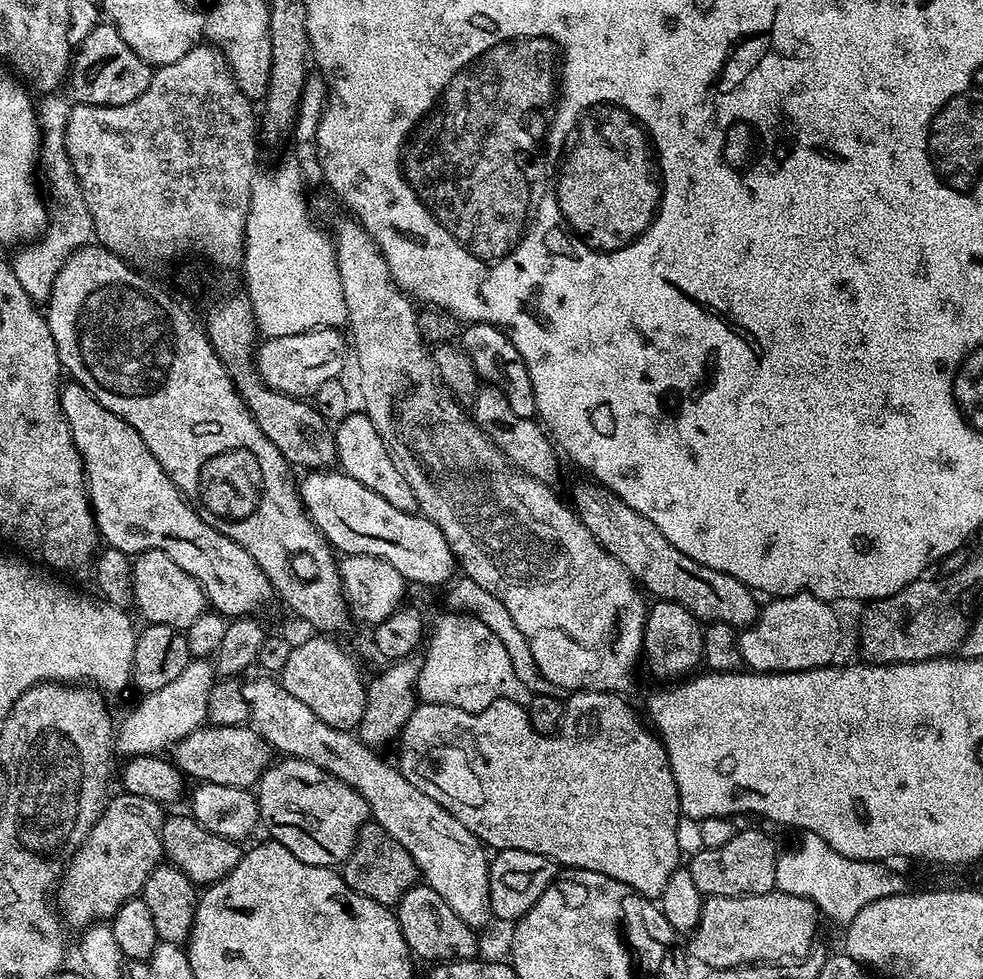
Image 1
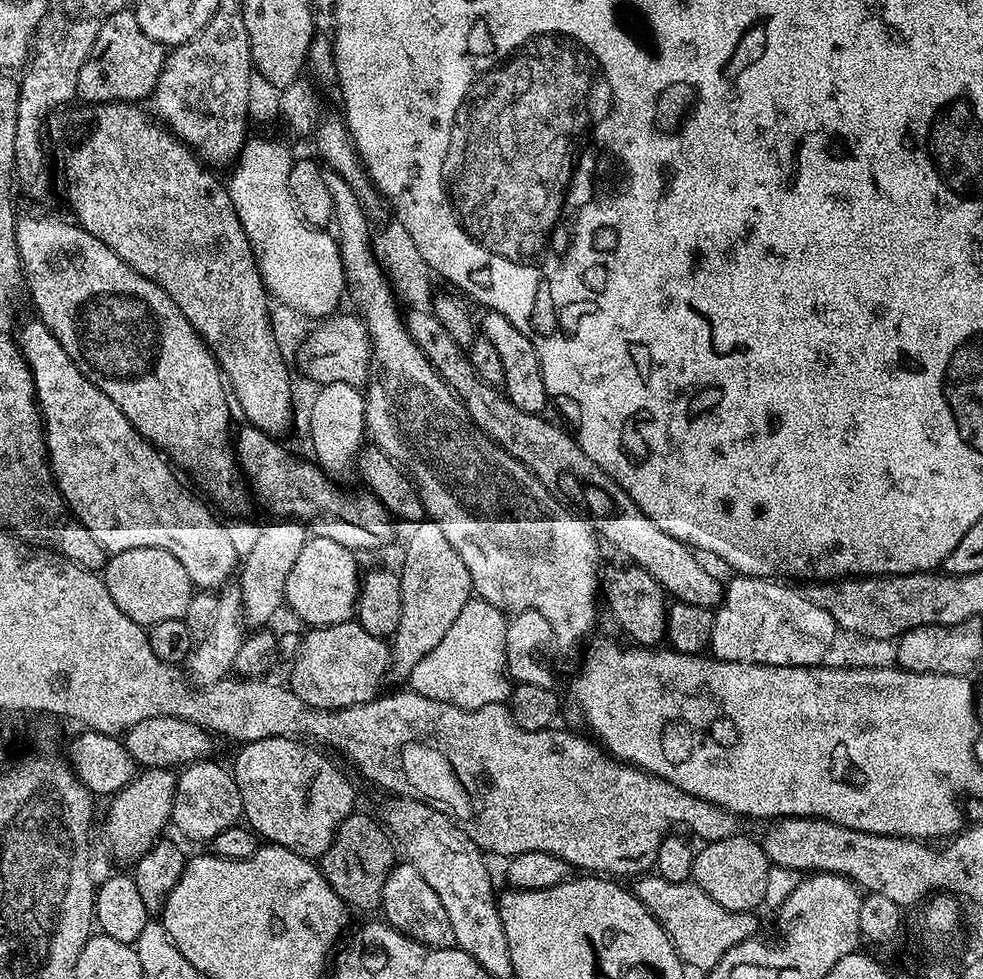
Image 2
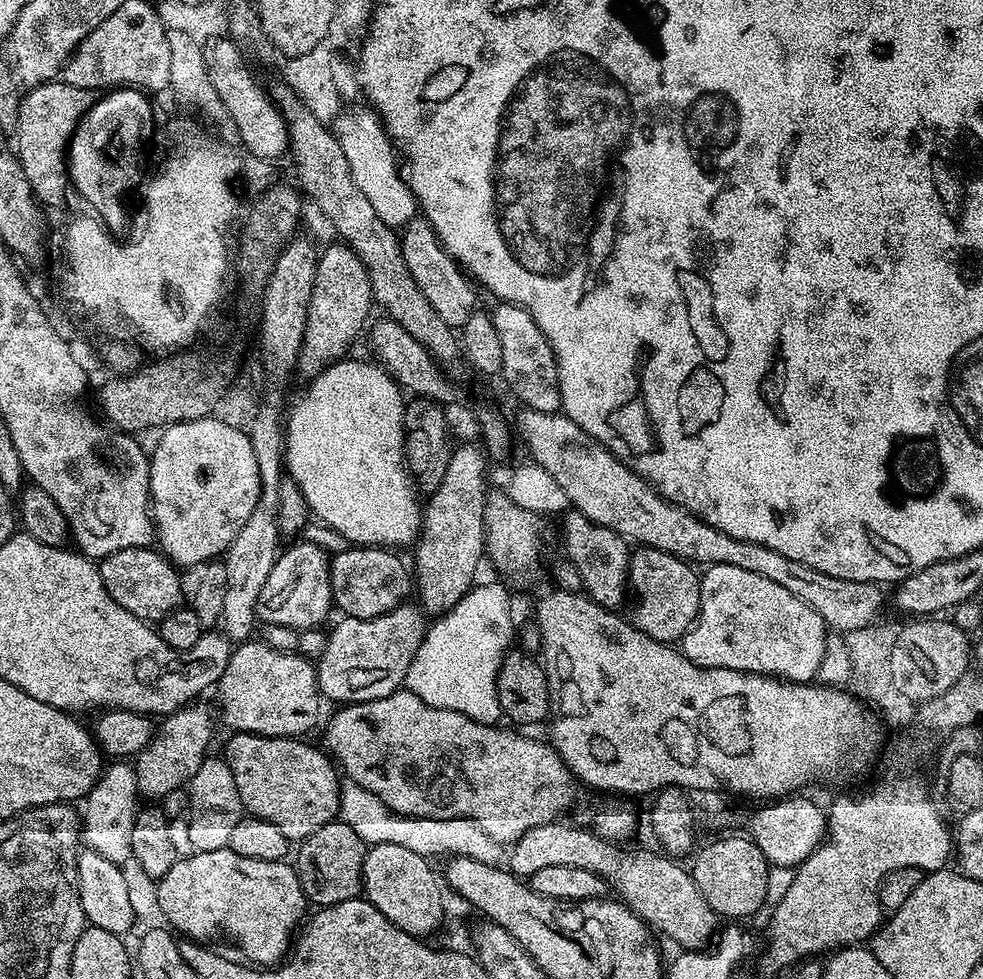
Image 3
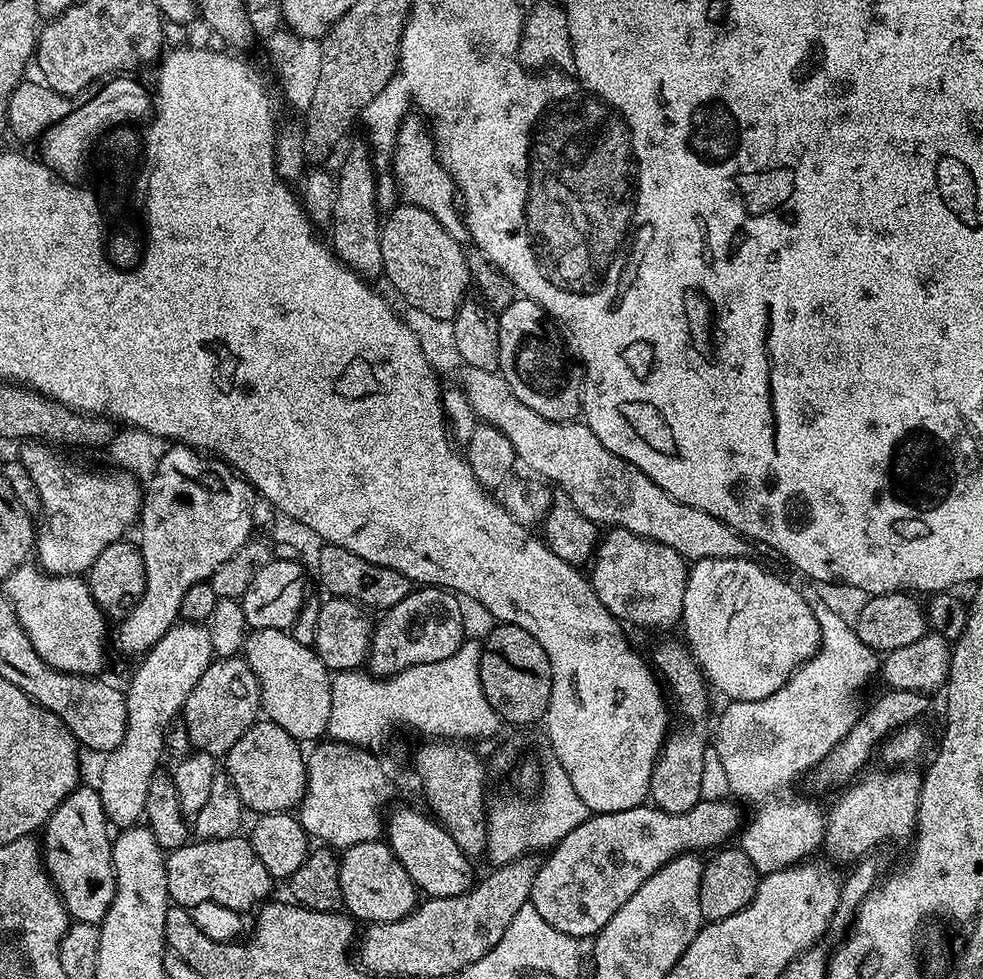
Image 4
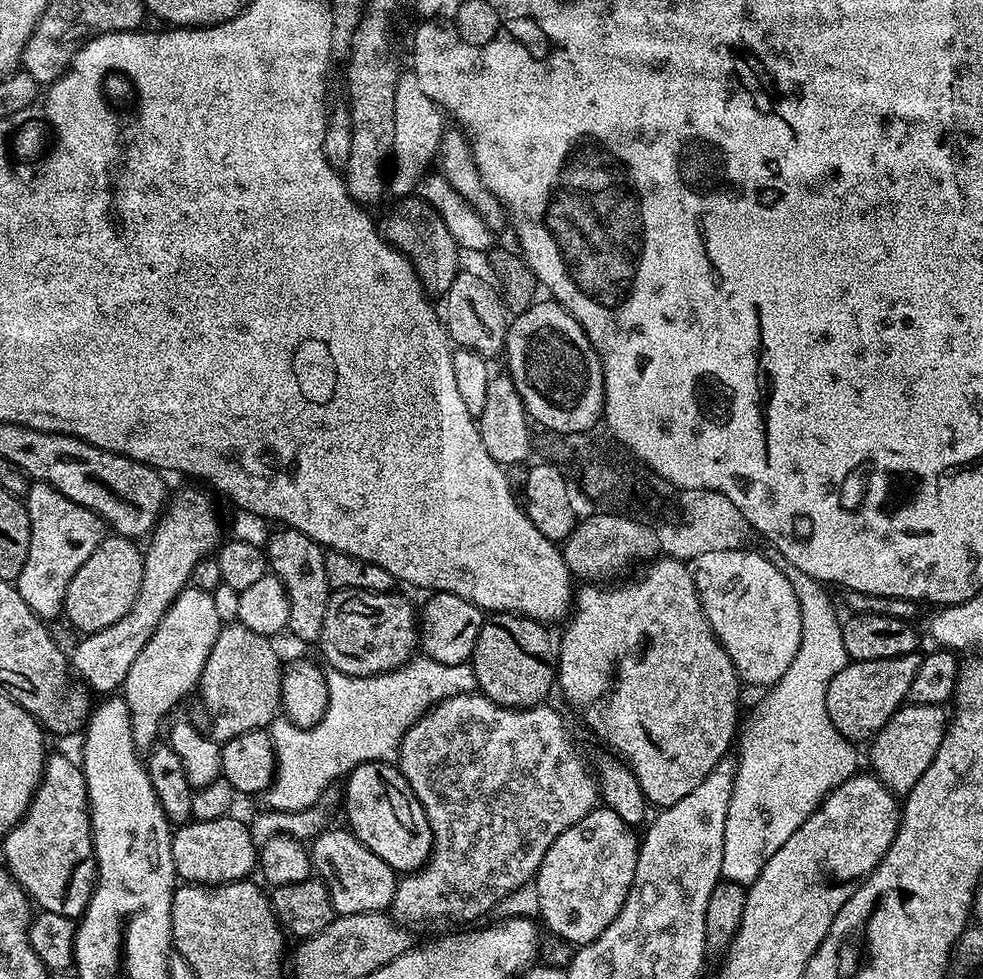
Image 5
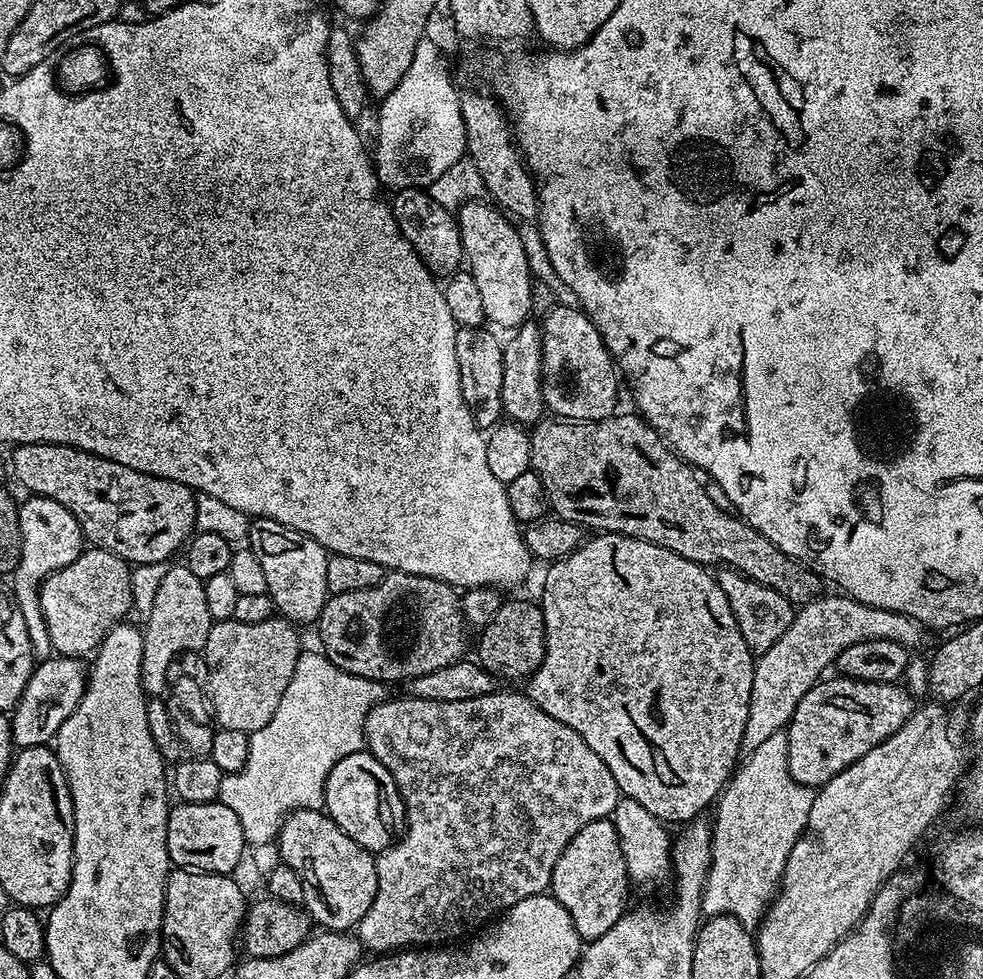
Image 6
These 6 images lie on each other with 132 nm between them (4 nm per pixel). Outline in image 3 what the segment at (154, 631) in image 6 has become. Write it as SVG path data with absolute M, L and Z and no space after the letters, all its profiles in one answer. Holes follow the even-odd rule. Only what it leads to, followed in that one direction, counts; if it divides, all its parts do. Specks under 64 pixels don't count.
M112 762L103 769L100 779L89 790L82 808L82 840L87 848L110 858L110 862L124 866L132 860L130 834L136 825L138 793L136 790L136 770L128 762Z

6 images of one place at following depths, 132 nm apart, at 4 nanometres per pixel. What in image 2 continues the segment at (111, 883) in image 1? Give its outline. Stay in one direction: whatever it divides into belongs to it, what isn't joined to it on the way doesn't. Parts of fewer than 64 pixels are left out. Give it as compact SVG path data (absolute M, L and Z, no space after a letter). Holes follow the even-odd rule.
M146 768L135 776L123 789L111 797L108 808L108 844L112 847L111 855L120 860L135 862L154 847L165 835L164 827L169 827L176 793L177 773L171 768Z

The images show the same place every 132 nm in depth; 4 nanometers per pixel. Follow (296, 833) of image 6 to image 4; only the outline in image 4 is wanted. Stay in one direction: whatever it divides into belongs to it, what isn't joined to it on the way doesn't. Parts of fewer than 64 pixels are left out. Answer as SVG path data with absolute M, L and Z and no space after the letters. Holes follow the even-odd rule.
M383 839L358 842L358 846L350 846L343 849L339 862L340 899L347 915L355 918L357 921L364 920L363 923L365 925L385 924L386 922L398 922L416 909L418 903L416 884L410 878L410 874L406 874L402 862L398 862L398 858L392 852L392 847Z

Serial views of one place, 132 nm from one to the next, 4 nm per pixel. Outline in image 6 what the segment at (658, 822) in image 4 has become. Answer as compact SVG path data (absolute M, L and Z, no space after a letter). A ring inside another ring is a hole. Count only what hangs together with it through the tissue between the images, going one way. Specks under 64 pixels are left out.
M611 819L595 820L590 826L582 826L582 830L570 838L570 846L562 850L562 858L558 858L558 866L554 866L550 895L566 906L566 914L570 914L581 941L591 942L602 938L602 934L626 914L624 903L628 900L628 888L630 881L618 830Z

